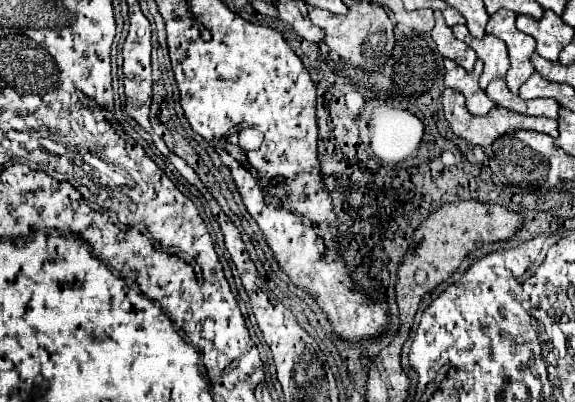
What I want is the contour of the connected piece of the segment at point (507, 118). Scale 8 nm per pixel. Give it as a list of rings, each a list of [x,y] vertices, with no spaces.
[[[450,88],[444,90],[442,106],[444,106],[444,116],[450,122],[452,132],[458,138],[470,142],[472,146],[486,148],[486,146],[494,144],[494,140],[498,140],[498,136],[504,136],[504,134],[510,134],[510,132],[516,132],[516,130],[536,130],[536,132],[544,132],[544,134],[548,134],[552,138],[558,136],[558,122],[556,120],[550,120],[550,118],[530,118],[530,116],[514,114],[514,112],[510,112],[506,108],[500,108],[500,106],[490,110],[488,116],[474,116],[474,114],[468,112],[468,108],[464,104],[464,96],[460,92],[456,92],[456,90],[450,90]]]

